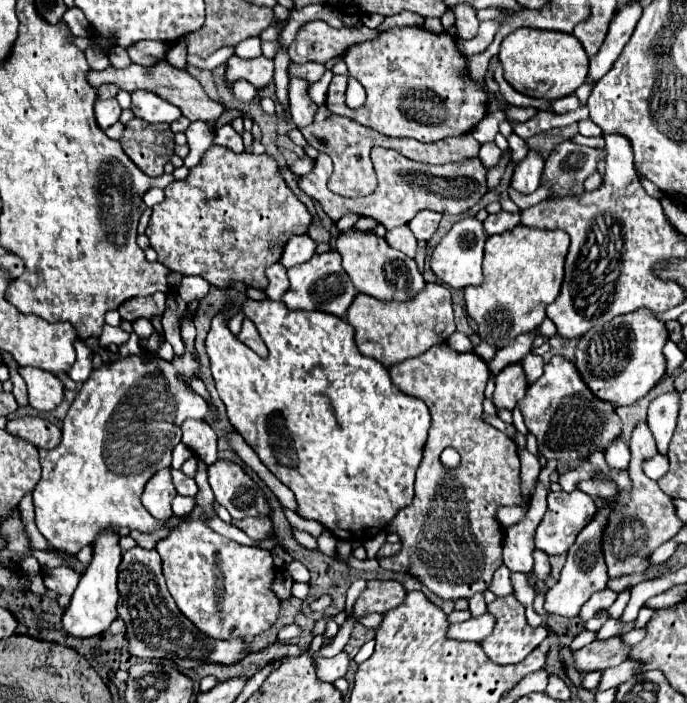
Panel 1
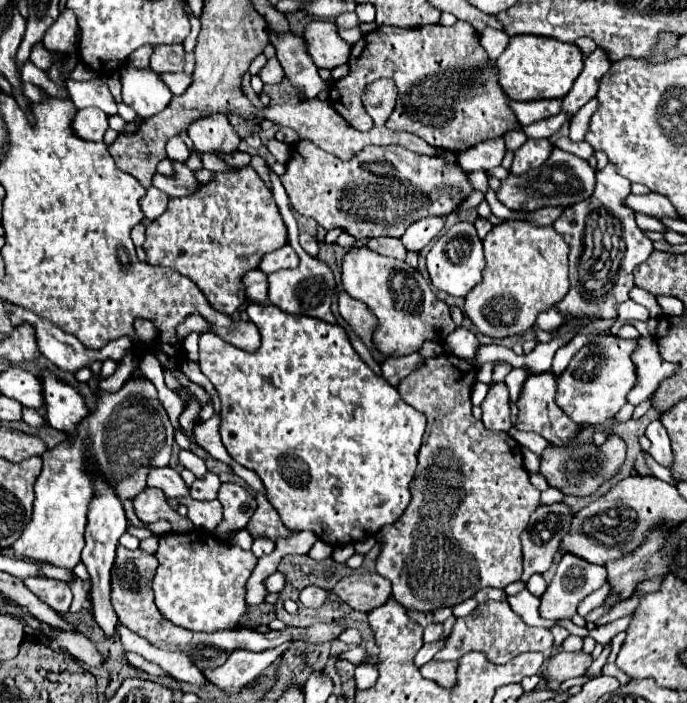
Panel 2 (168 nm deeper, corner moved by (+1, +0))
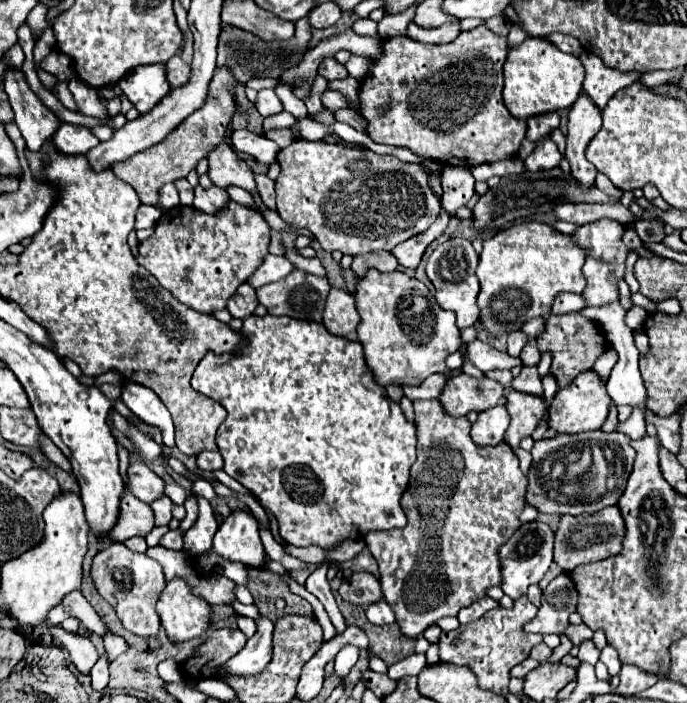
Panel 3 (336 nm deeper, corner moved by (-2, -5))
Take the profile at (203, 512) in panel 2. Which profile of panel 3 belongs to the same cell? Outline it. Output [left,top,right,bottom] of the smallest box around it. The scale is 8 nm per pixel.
[150,496,174,525]

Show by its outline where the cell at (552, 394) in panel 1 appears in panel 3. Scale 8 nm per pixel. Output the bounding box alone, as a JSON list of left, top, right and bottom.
[505,391,547,449]

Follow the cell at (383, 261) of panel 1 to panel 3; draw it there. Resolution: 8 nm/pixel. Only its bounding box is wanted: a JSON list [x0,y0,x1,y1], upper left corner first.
[355,271,463,385]

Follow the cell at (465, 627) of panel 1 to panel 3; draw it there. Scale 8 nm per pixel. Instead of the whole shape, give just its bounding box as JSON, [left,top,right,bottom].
[389,653,427,681]

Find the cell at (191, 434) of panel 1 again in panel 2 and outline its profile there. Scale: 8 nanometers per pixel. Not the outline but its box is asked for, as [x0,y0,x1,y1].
[190,472,220,500]

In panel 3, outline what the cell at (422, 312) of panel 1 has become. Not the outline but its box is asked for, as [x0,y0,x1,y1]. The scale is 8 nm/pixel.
[323,289,359,337]

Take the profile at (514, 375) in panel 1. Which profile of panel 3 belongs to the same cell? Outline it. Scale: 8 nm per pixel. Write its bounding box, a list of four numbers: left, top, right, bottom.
[471,405,509,445]

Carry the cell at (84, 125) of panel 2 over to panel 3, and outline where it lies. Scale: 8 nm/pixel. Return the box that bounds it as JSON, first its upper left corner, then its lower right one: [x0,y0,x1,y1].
[53,123,99,155]

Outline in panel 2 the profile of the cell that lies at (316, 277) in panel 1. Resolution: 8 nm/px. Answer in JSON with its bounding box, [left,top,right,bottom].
[268,232,338,324]

